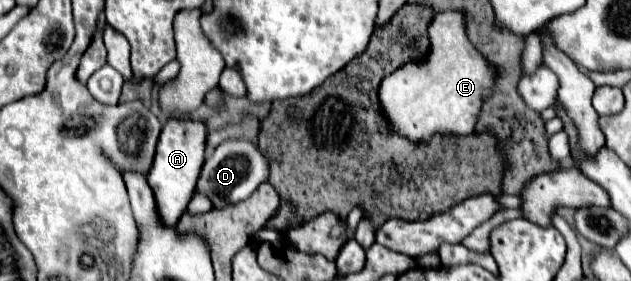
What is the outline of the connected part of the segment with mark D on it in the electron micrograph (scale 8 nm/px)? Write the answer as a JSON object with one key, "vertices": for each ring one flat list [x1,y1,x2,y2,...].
{"vertices":[[229,138,215,148,211,158,205,160,197,182,197,190,205,190,205,194,209,194,209,198,213,200,215,208,225,208,249,198,261,182,267,182,267,178,269,178,269,158,251,140]]}

